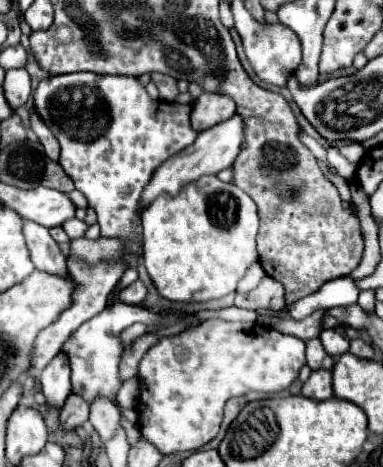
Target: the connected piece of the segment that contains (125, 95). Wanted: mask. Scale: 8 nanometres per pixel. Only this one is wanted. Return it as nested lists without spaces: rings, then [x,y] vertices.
[[[74,72],[52,74],[42,80],[34,92],[34,108],[60,142],[62,150],[58,164],[74,180],[76,190],[80,190],[88,198],[88,204],[96,210],[100,234],[120,236],[126,240],[130,252],[142,254],[142,226],[136,222],[140,194],[150,182],[154,168],[158,168],[166,158],[174,156],[182,148],[190,146],[198,136],[190,128],[190,106],[150,100],[144,86],[140,86],[134,76],[100,76],[94,72]]]

